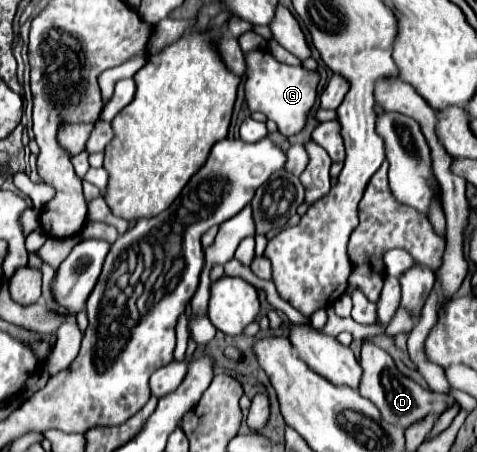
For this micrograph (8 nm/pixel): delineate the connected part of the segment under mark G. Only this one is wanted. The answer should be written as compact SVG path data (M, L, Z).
M263 50L245 52L245 100L251 112L263 112L269 120L277 124L277 130L283 136L293 136L303 130L307 116L317 100L317 84L319 72L305 70L303 66L281 64L273 58L273 54Z

